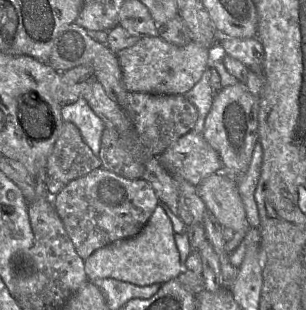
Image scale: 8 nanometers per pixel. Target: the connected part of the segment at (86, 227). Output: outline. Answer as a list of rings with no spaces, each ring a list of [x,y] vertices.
[[[100,167],[70,181],[52,196],[52,203],[76,252],[85,261],[99,248],[136,236],[160,202],[146,180],[127,179]]]

